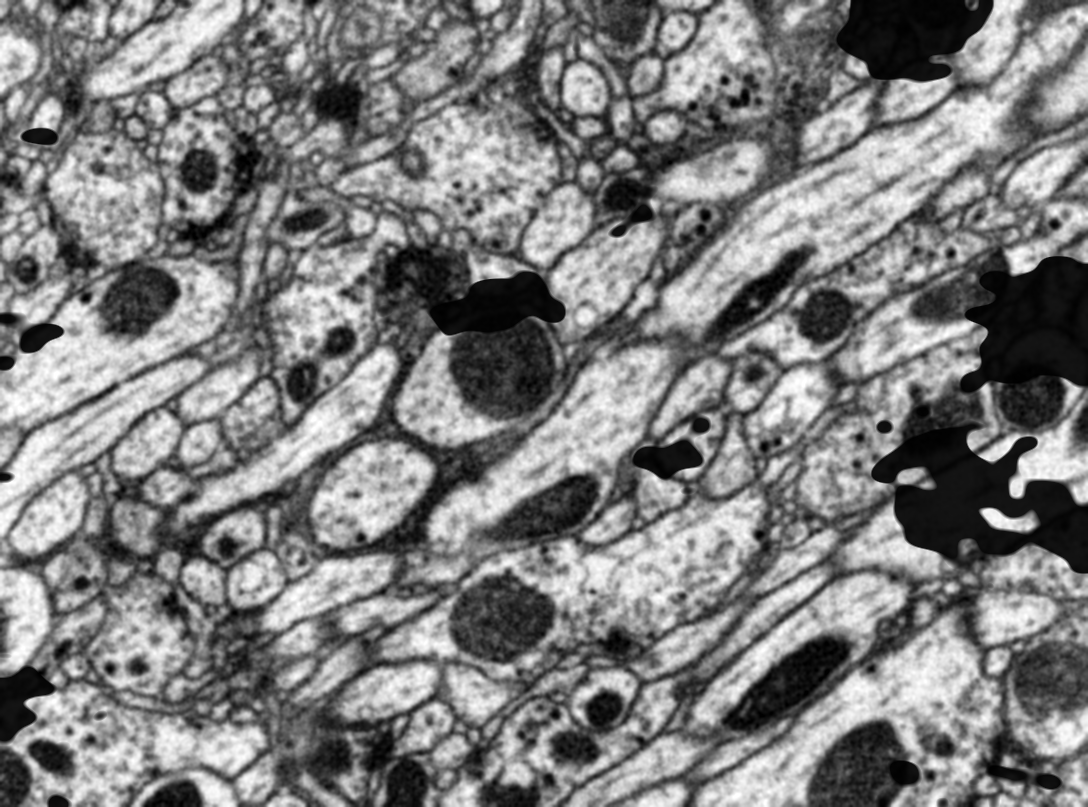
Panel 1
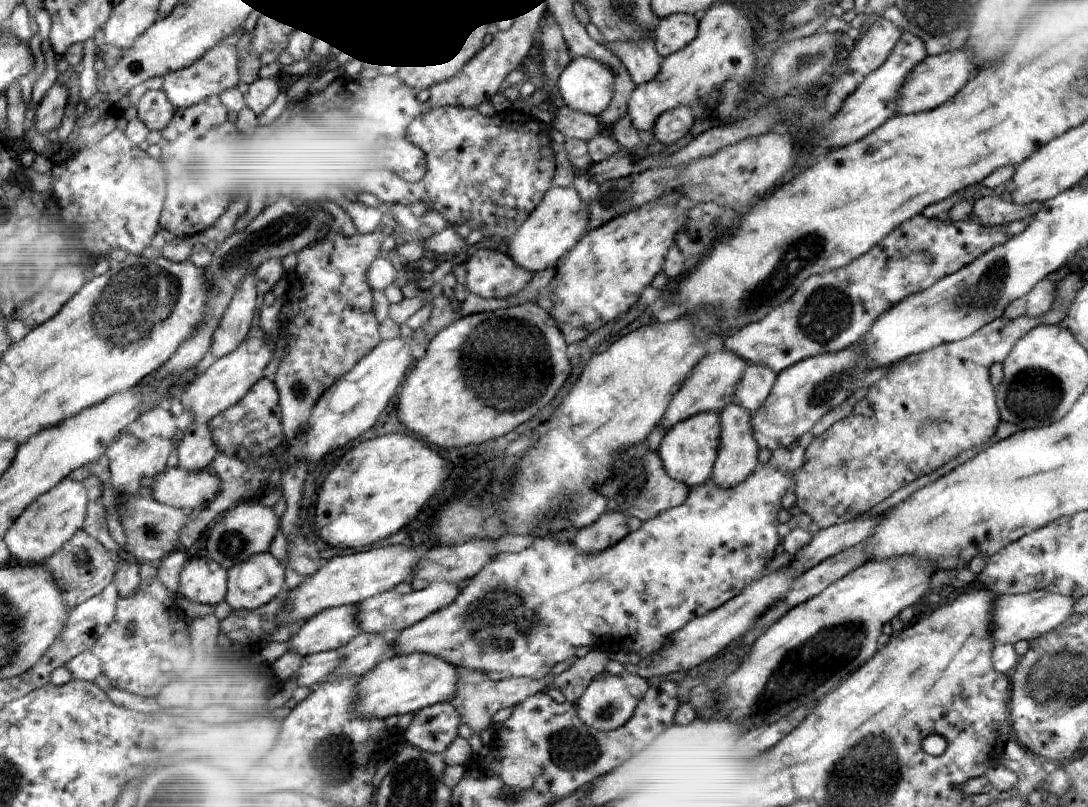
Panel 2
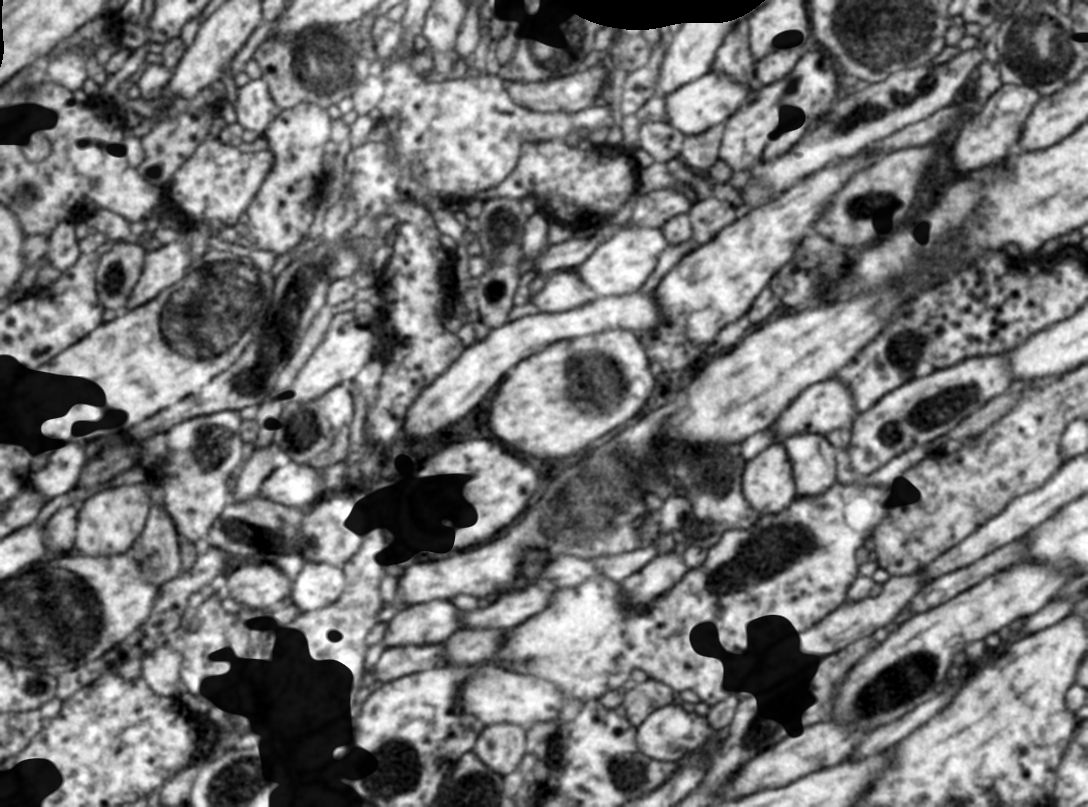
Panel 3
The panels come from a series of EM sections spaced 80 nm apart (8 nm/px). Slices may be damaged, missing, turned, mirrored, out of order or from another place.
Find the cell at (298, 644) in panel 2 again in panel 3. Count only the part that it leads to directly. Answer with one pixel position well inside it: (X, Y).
(431, 623)

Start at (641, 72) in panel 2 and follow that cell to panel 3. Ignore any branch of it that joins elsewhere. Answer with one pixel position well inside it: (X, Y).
(734, 59)

